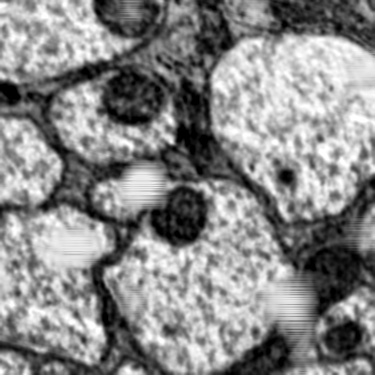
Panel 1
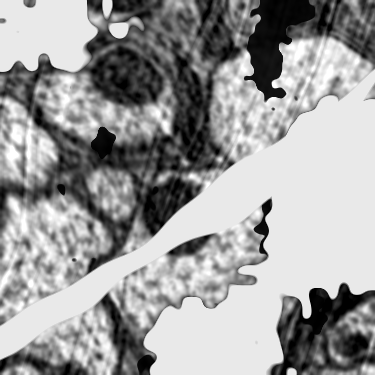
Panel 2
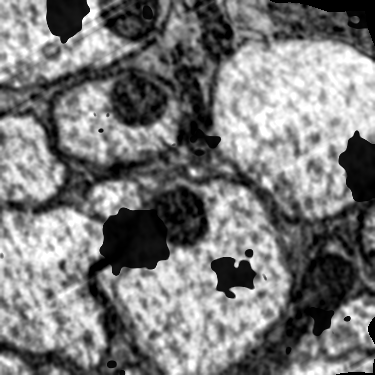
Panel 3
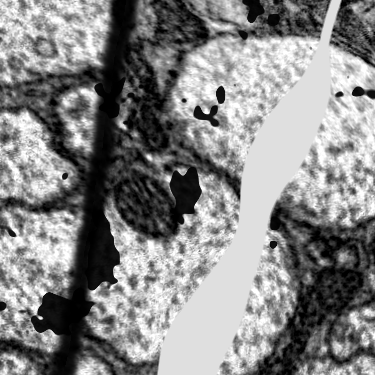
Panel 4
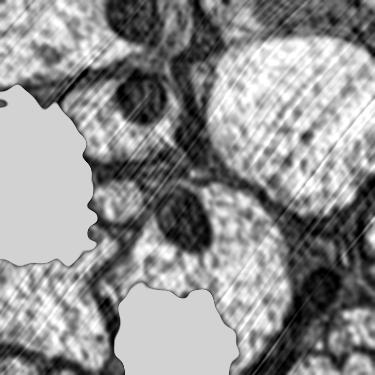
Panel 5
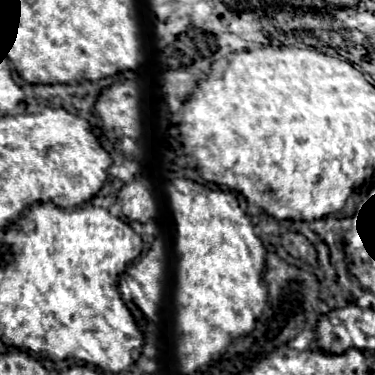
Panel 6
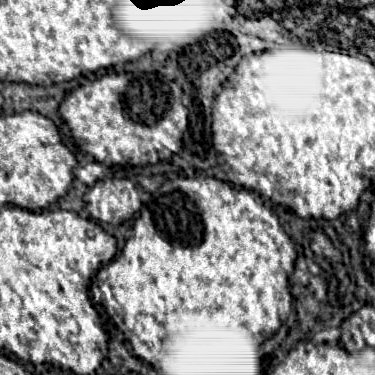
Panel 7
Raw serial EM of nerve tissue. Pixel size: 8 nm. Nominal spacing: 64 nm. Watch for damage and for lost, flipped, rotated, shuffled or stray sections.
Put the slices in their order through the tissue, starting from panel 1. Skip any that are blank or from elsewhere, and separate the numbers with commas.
1, 2, 3, 4, 5, 6, 7

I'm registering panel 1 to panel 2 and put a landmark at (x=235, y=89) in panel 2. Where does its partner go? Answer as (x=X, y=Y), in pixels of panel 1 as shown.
(x=236, y=86)

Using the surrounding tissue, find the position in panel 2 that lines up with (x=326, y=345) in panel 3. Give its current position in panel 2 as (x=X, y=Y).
(x=333, y=351)

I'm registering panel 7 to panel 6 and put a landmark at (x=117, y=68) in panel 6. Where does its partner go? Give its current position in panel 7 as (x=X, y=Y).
(x=81, y=70)

